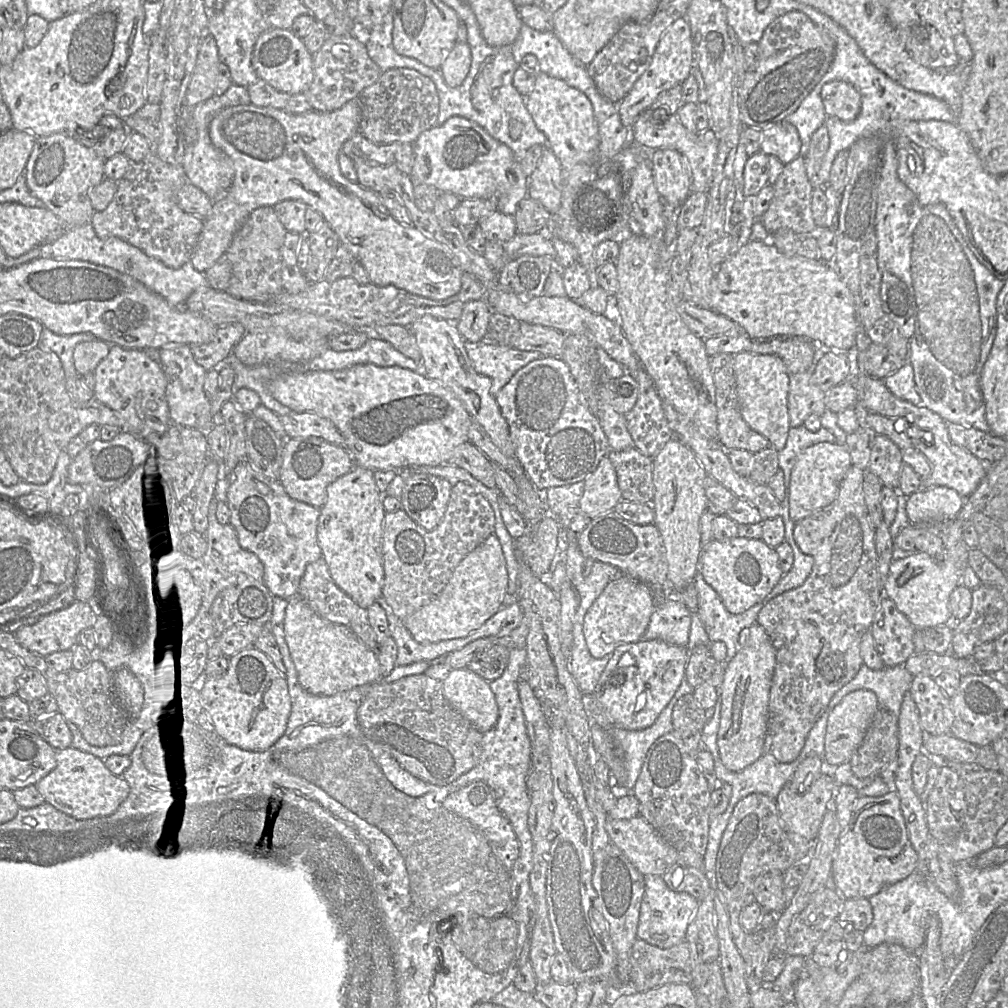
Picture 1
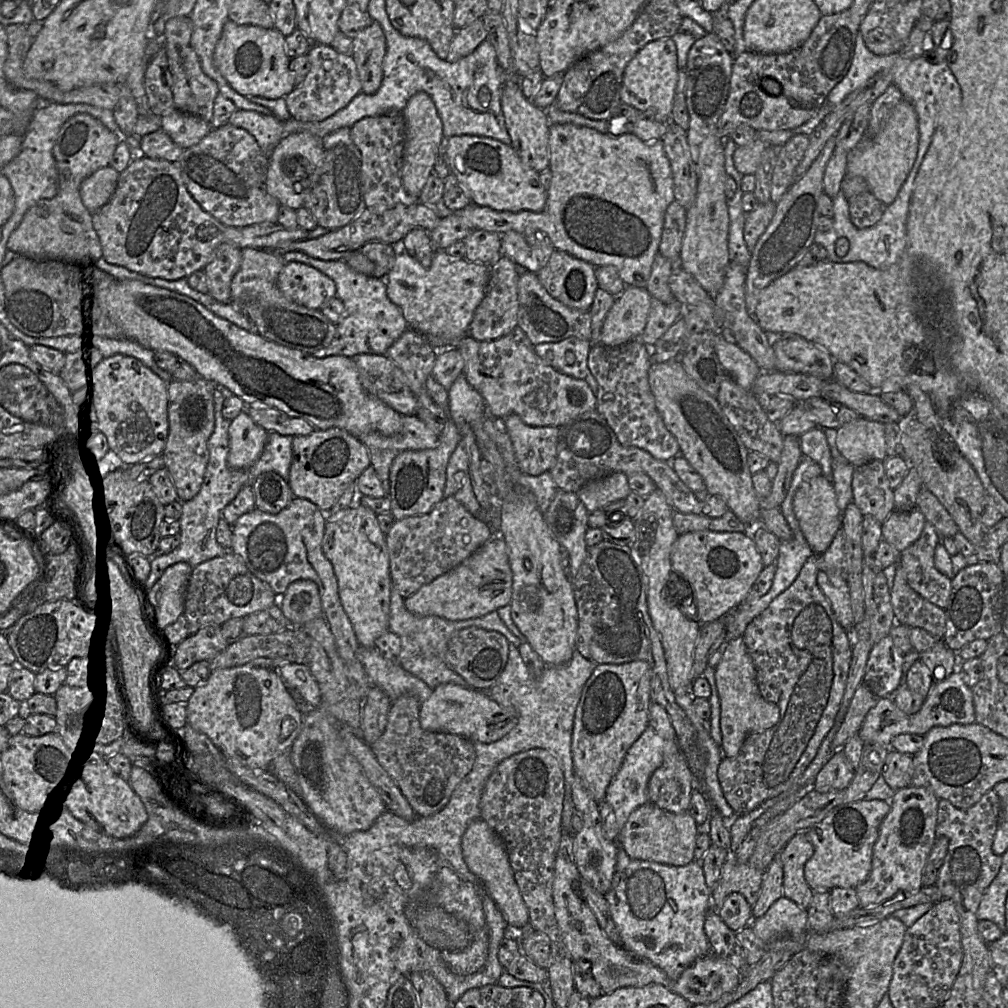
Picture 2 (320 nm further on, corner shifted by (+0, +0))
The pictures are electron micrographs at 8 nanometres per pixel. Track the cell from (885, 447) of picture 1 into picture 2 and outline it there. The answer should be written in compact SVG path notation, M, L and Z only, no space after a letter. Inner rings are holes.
M873 460L854 468L853 502L863 515L871 515L880 523L895 510L894 492L889 486L883 461Z

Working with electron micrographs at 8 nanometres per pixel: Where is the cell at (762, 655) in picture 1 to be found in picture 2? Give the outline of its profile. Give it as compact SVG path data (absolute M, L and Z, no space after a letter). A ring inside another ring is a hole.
M737 637L722 649L722 658L715 667L715 681L720 700L720 728L723 757L735 757L751 733L759 733L773 727L779 720L780 709L765 700L759 690L756 669L747 651L743 637Z

